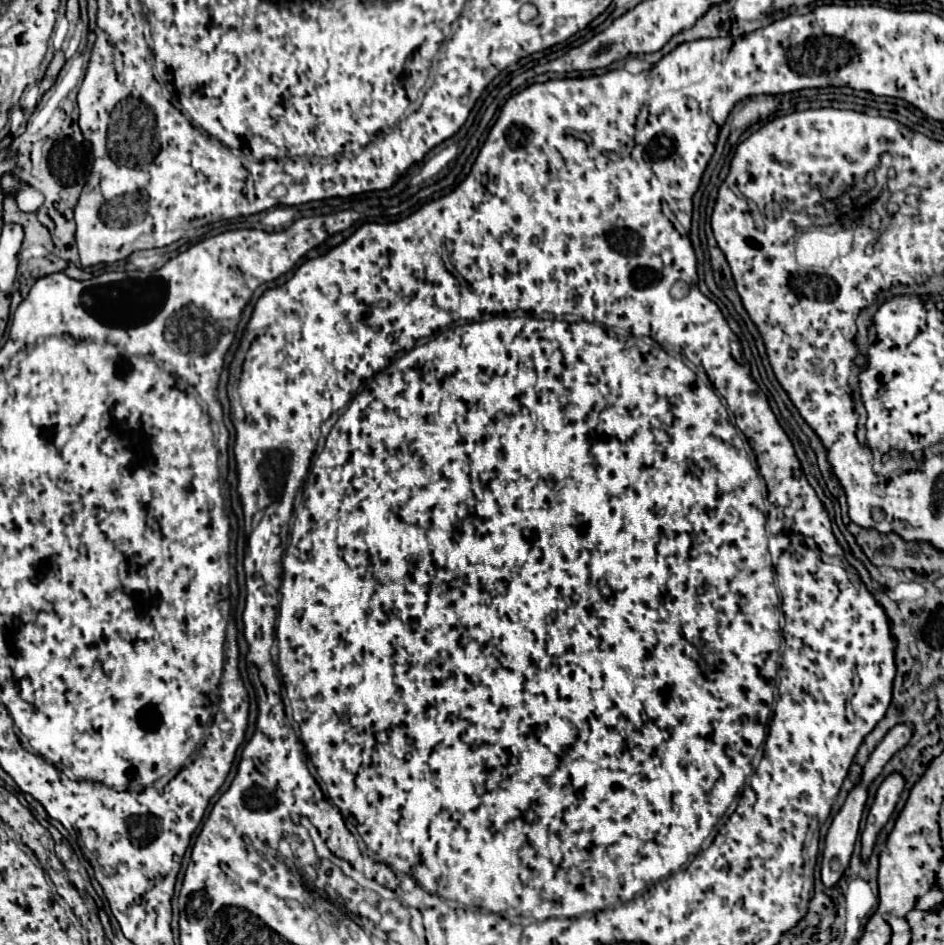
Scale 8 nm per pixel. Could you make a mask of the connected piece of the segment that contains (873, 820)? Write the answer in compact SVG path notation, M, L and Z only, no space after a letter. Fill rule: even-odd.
M893 773L889 775L877 795L875 795L875 801L871 805L871 811L869 811L869 817L867 817L867 827L863 831L863 859L867 859L871 855L871 849L873 849L873 843L881 831L881 827L887 823L887 819L891 817L897 801L899 801L899 795L903 791L903 785L905 785L905 779L899 775L899 773Z

